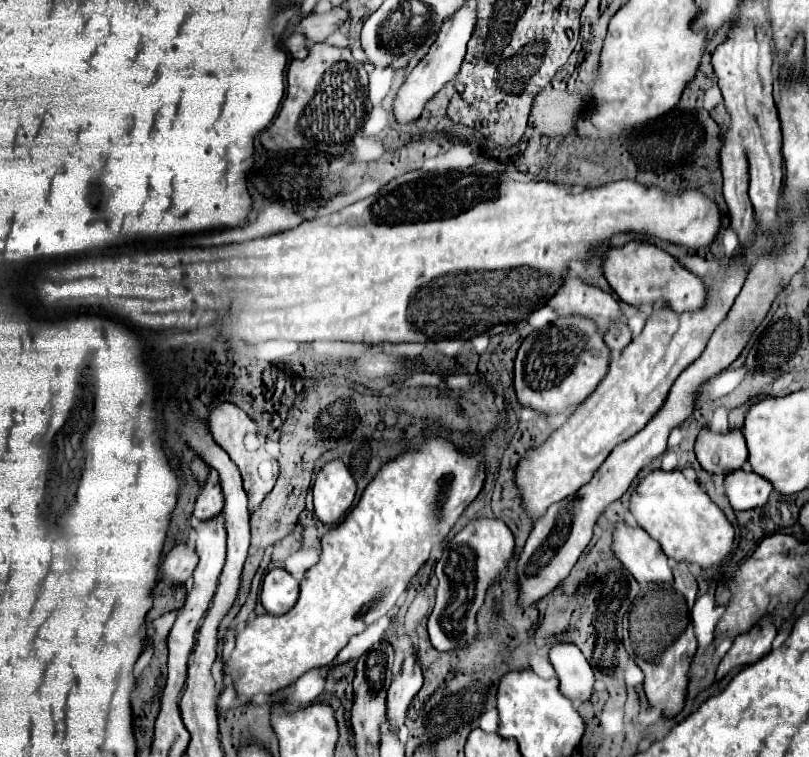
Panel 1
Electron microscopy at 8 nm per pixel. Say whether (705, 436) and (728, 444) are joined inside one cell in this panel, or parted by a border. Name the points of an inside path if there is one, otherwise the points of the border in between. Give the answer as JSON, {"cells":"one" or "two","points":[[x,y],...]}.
{"cells":"one","points":[[717,439]]}

